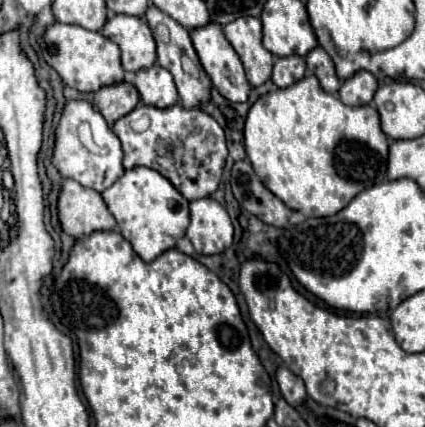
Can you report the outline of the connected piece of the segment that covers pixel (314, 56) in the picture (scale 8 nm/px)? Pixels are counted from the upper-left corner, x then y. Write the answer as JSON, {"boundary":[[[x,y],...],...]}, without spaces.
{"boundary":[[[317,46],[315,50],[311,50],[311,52],[307,54],[305,60],[307,60],[309,72],[313,72],[313,74],[319,78],[323,90],[335,94],[341,84],[339,84],[339,78],[337,78],[337,74],[335,74],[335,64],[333,64],[331,56],[329,56],[321,46]]]}

